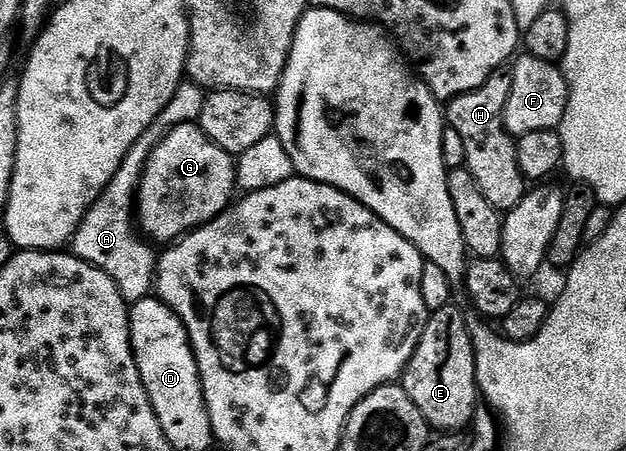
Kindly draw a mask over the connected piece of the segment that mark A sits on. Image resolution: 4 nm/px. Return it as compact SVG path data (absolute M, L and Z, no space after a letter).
M185 79L181 86L171 95L171 103L159 111L155 123L135 139L135 147L127 151L123 163L119 163L119 171L107 183L99 199L89 208L87 215L79 223L71 242L71 252L80 261L86 261L91 267L103 271L119 287L123 299L130 303L142 301L155 289L158 254L153 253L154 246L143 240L138 226L135 224L135 202L141 184L141 176L150 155L159 147L159 143L167 134L180 125L192 125L200 122L203 103L207 93L195 82Z

